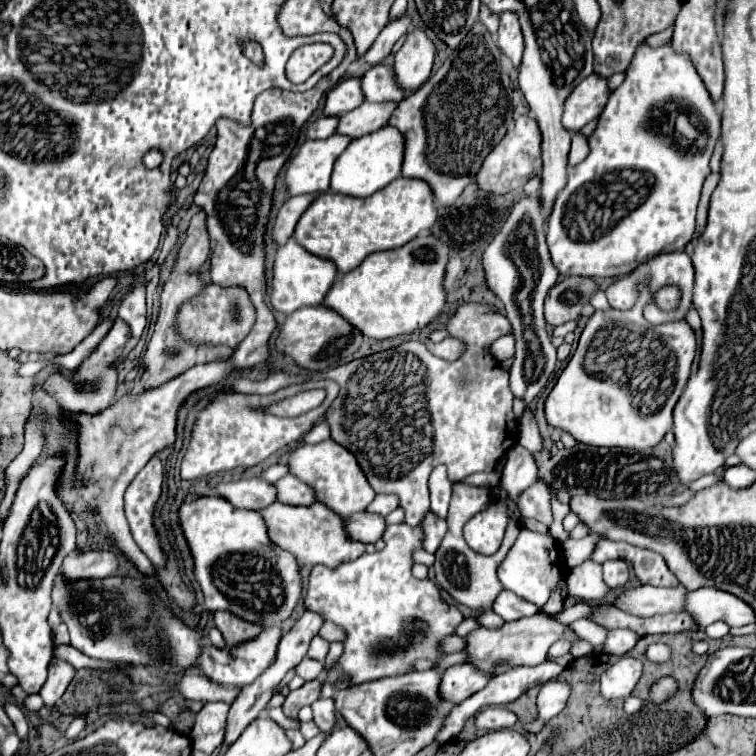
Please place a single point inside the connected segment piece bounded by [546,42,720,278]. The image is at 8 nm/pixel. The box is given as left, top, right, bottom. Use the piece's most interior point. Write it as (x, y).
(635, 196)

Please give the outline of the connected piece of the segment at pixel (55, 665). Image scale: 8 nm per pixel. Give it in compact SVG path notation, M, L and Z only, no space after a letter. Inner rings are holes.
M54 658L50 662L50 674L48 680L44 684L44 688L40 690L40 696L44 698L48 708L54 708L54 704L60 700L60 696L66 692L68 684L72 682L76 674L76 668L72 664L68 664L66 660L58 660Z

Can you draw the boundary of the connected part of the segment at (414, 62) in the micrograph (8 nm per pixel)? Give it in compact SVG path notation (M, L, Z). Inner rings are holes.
M410 30L404 46L394 56L394 78L400 90L420 88L432 72L436 48L422 30Z

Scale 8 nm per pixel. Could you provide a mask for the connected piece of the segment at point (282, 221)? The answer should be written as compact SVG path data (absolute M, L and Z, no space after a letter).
M294 196L294 198L288 198L284 202L284 206L280 208L276 220L274 220L274 226L272 226L272 240L276 246L282 246L286 244L286 240L294 234L294 228L298 224L298 218L304 214L304 210L310 206L310 202L314 200L316 196Z

